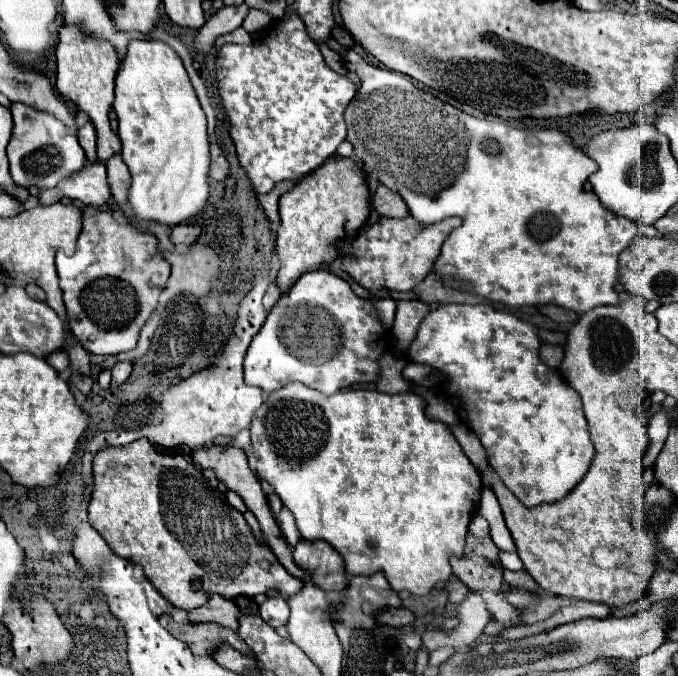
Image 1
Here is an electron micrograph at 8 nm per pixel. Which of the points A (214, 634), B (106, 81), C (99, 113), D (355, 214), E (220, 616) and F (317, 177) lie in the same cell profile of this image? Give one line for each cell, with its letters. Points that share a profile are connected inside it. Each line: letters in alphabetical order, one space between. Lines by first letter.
A
B C
D F
E

